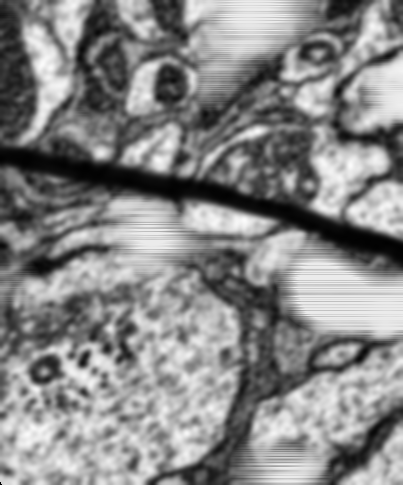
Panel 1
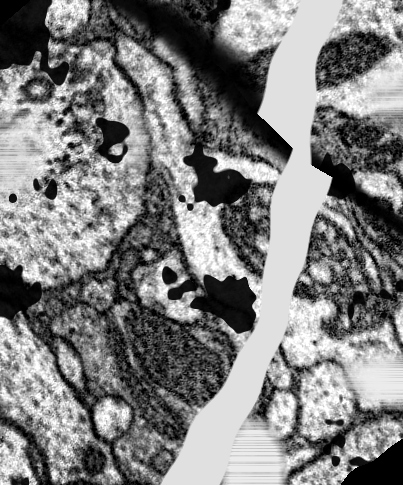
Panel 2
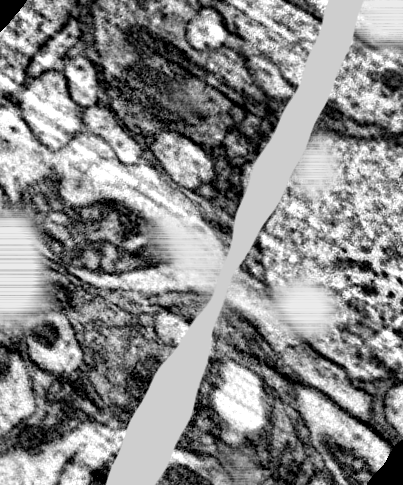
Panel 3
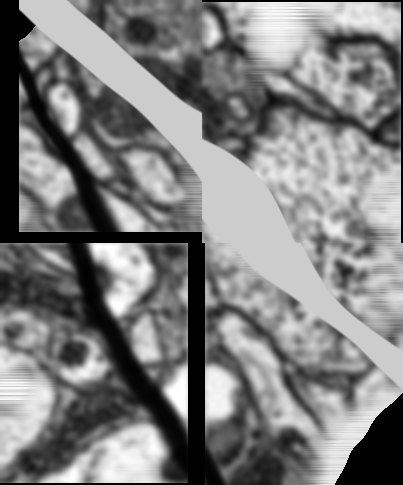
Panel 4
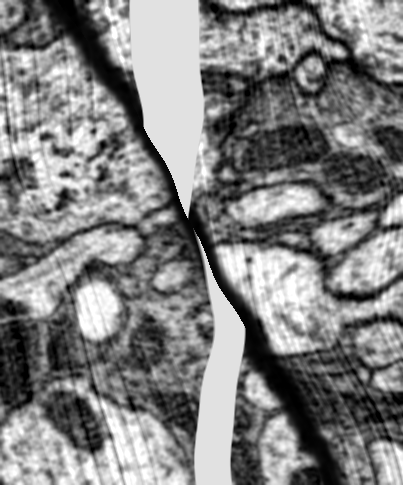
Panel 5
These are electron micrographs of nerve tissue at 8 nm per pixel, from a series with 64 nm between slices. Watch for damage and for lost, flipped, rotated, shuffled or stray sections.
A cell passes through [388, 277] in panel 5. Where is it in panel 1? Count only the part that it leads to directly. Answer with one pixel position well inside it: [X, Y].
[388, 210]

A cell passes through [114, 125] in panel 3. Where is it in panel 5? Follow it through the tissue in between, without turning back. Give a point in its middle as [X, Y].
[342, 235]

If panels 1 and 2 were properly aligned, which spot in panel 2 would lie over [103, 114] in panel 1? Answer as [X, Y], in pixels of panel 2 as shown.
[346, 153]

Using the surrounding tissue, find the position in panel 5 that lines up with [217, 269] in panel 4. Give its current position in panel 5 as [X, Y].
[152, 196]

